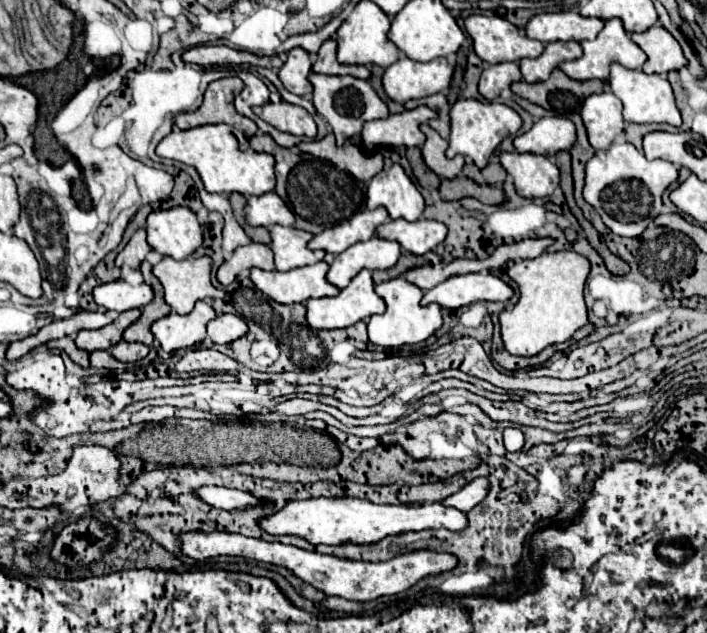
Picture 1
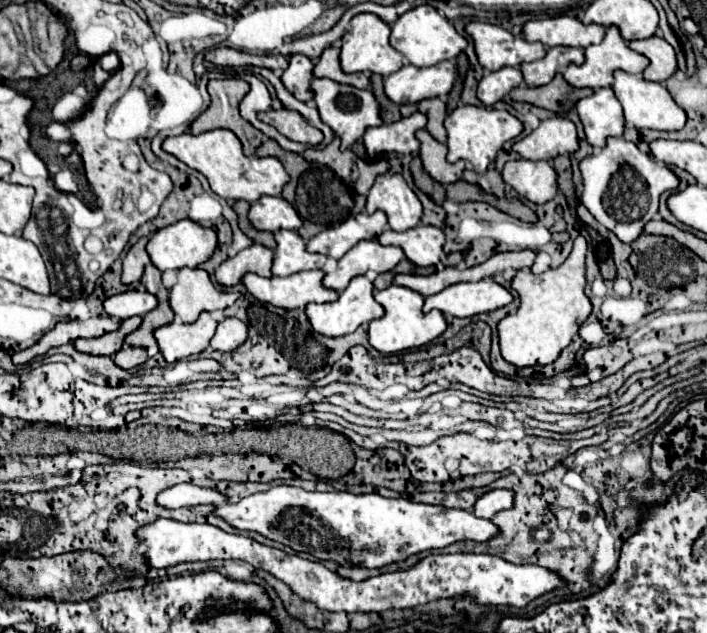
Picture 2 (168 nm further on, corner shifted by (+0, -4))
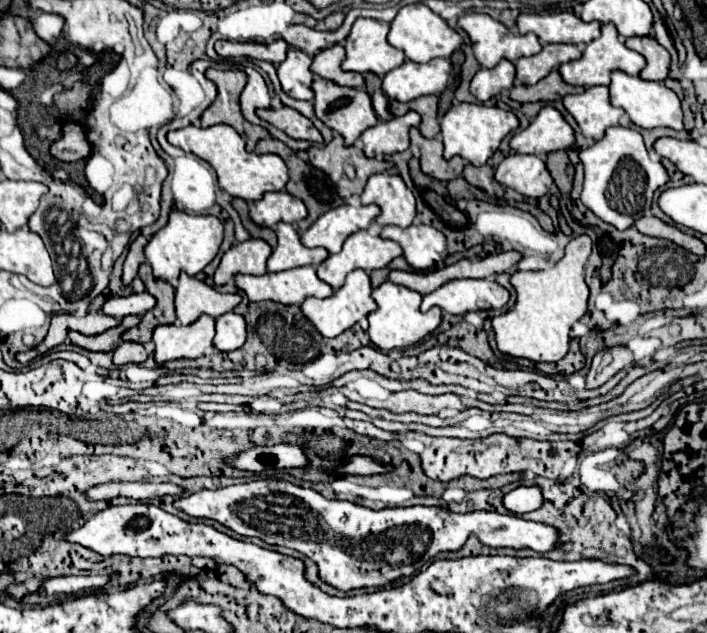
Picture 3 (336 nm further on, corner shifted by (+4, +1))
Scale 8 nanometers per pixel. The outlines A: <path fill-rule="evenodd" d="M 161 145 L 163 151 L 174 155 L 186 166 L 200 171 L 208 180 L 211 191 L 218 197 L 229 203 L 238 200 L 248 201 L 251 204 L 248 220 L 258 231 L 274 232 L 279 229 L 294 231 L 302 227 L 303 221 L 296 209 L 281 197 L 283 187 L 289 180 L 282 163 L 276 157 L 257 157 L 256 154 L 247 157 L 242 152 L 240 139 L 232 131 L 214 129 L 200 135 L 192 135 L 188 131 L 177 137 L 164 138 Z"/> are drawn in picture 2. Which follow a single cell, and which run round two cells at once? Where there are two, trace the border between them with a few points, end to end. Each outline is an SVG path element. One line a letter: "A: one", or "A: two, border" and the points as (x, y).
A: two, border (280, 196), (263, 194), (251, 204)

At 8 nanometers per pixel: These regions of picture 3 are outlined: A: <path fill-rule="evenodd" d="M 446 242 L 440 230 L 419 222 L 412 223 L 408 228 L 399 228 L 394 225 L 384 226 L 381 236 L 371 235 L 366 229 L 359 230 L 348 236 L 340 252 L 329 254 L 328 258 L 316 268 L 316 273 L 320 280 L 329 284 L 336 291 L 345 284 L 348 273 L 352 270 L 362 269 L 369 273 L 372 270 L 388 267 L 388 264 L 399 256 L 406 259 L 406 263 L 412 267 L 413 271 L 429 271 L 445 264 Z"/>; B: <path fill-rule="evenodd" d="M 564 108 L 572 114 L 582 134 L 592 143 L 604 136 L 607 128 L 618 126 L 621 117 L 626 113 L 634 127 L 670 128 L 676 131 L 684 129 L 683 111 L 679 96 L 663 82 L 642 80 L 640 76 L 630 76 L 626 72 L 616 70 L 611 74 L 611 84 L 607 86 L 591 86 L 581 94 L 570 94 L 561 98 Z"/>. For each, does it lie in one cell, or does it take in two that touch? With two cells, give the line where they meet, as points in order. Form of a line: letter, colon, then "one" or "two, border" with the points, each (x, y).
A: two, border (380, 237), (393, 239), (401, 247), (403, 255)
B: two, border (609, 87), (609, 101), (625, 112)

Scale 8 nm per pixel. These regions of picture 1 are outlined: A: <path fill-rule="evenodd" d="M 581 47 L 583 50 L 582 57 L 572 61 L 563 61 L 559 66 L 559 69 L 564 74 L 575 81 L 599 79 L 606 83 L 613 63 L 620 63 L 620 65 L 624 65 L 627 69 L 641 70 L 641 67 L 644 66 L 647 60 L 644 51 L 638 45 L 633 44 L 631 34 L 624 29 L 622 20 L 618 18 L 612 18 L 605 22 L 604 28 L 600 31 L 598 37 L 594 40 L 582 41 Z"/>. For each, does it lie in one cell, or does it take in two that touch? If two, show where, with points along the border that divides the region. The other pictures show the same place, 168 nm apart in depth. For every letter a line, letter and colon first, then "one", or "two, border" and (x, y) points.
A: one

